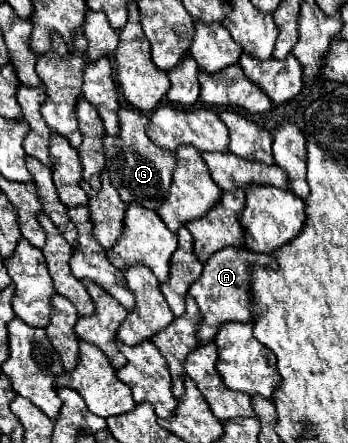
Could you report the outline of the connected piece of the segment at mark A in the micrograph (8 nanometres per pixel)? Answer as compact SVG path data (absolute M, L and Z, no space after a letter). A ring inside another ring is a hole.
M247 246L243 248L223 248L219 252L215 252L215 256L211 256L211 260L207 260L207 264L203 264L203 272L201 278L197 282L191 284L189 292L191 296L197 300L199 310L203 320L199 322L201 326L197 328L197 336L199 342L207 344L215 340L217 328L223 322L253 322L251 316L251 298L247 296L247 284L249 284L249 264L259 264L261 260L257 260L257 254L251 252Z

